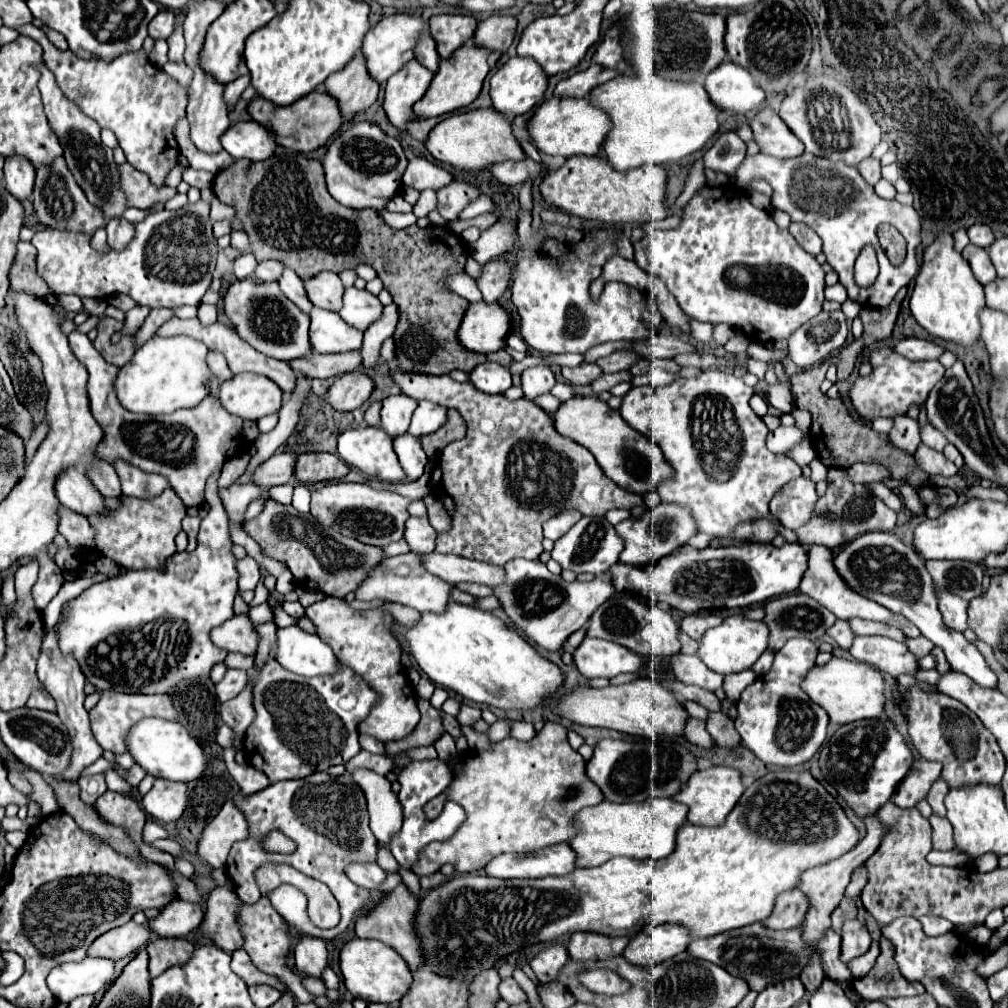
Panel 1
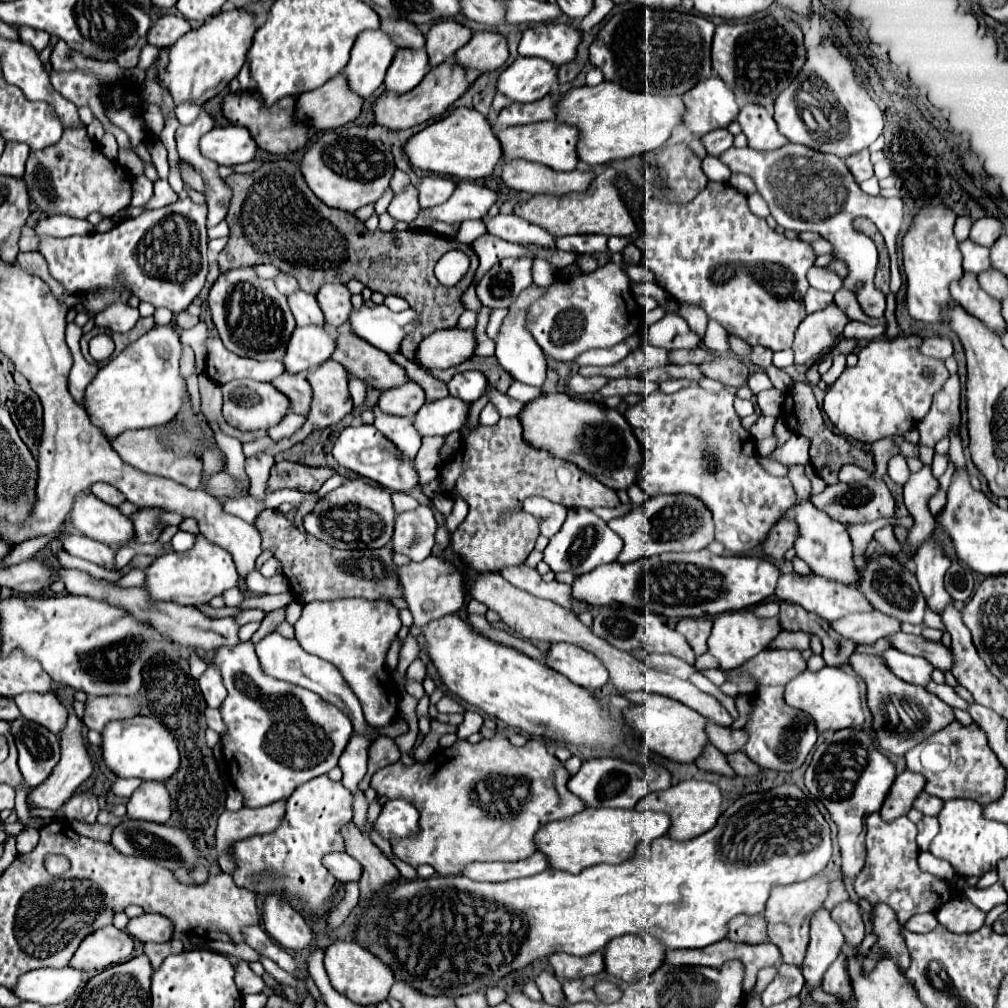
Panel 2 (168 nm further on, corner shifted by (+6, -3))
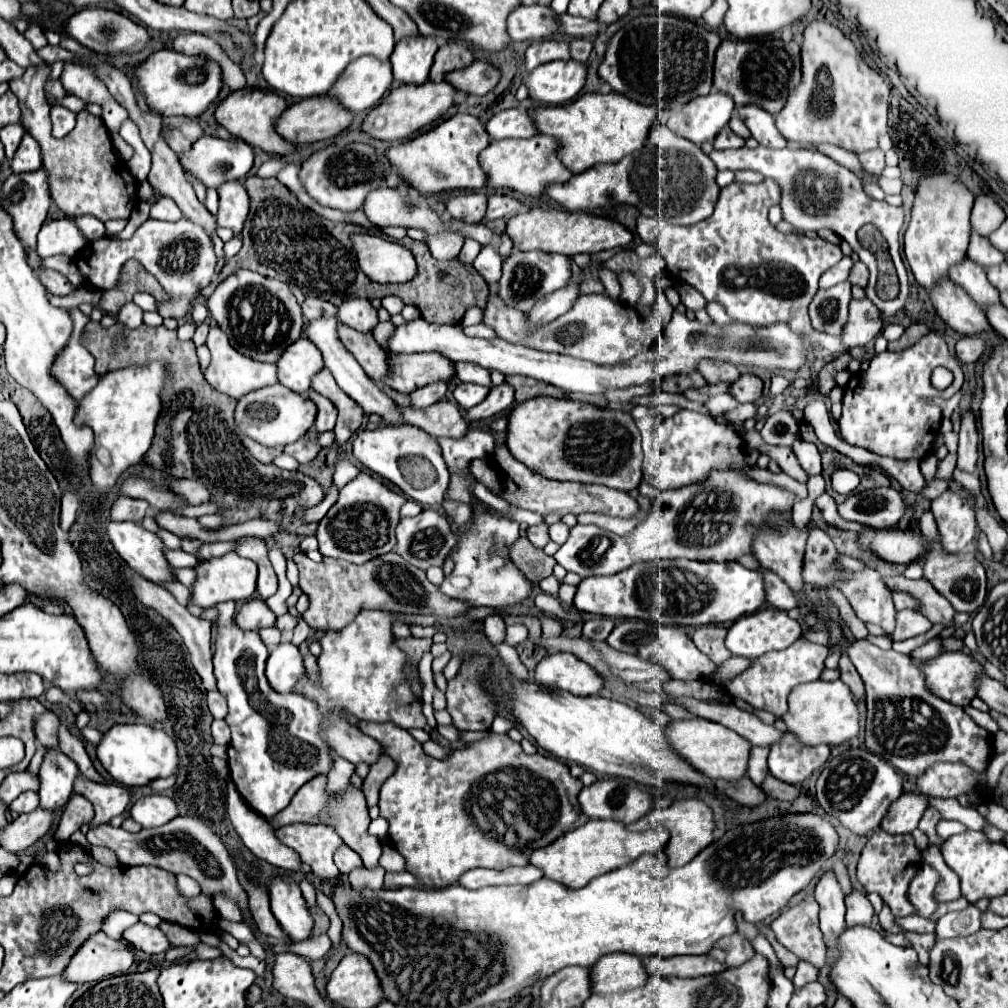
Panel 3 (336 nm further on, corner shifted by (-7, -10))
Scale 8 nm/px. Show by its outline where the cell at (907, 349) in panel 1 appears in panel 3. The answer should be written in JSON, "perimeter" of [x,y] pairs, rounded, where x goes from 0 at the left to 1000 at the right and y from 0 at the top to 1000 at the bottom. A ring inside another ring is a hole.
{"perimeter":[[[956,333],[954,337],[950,337],[948,341],[948,353],[954,359],[970,359],[972,353],[978,349],[980,341],[976,333]]]}

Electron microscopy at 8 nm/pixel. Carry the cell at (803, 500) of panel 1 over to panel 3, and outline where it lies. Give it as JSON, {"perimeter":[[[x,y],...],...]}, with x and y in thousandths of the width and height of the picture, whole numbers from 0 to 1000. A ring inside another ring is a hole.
{"perimeter":[[[859,563],[857,567],[845,567],[843,573],[831,579],[831,585],[841,593],[855,617],[871,619],[879,629],[885,629],[889,621],[885,587],[879,585],[879,579],[869,565]]]}

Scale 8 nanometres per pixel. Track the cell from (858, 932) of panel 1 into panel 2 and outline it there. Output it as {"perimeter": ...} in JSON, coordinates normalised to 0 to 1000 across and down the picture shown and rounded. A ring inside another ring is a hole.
{"perimeter":[[[846,894],[832,896],[824,904],[824,910],[834,920],[840,941],[846,941],[846,939],[850,939],[856,934],[856,930],[858,930],[858,918],[856,918],[854,904],[852,904],[850,896],[846,896]]]}

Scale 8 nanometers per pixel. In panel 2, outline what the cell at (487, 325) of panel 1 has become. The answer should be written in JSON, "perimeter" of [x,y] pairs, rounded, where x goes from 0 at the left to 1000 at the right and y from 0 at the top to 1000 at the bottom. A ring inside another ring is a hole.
{"perimeter":[[[438,326],[418,338],[414,358],[424,366],[445,366],[471,352],[473,336],[469,326]]]}

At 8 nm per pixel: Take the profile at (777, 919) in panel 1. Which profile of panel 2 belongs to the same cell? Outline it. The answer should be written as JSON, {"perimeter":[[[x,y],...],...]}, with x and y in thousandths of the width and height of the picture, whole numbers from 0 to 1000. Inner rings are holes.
{"perimeter":[[[755,906],[751,908],[731,908],[727,916],[723,916],[723,932],[731,932],[737,936],[755,936],[763,932],[761,914]]]}

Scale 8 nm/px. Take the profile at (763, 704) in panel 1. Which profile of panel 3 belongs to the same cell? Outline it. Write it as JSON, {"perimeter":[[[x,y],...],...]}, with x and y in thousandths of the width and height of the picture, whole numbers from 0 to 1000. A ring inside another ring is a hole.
{"perimeter":[[[780,728],[778,734],[764,742],[762,762],[764,768],[780,778],[796,778],[808,764],[812,764],[823,750],[823,740],[798,740],[786,728]]]}

